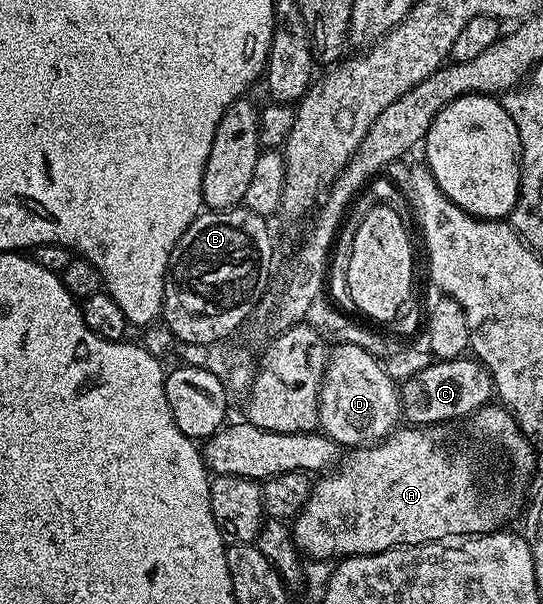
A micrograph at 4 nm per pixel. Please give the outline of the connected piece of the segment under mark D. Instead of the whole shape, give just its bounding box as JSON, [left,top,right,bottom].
[319,344,402,449]

